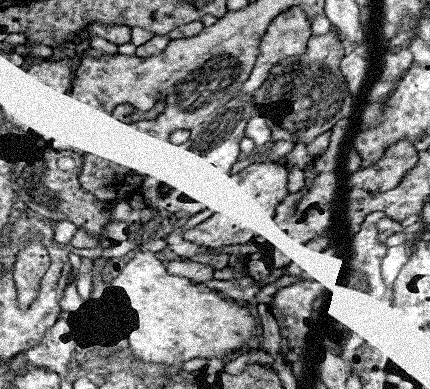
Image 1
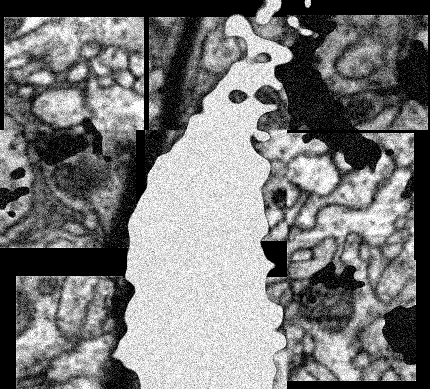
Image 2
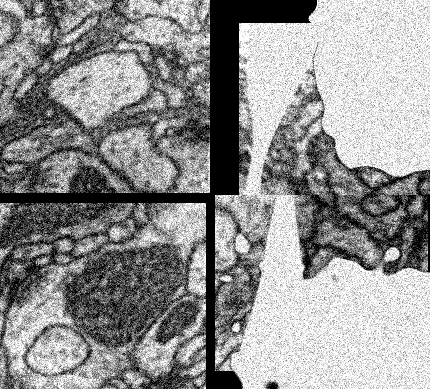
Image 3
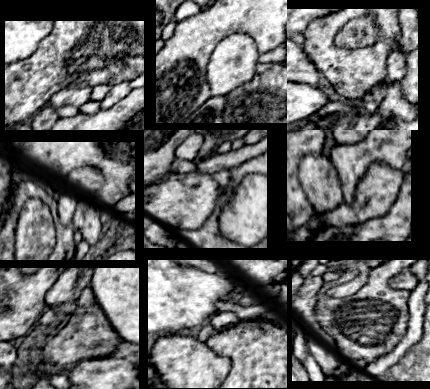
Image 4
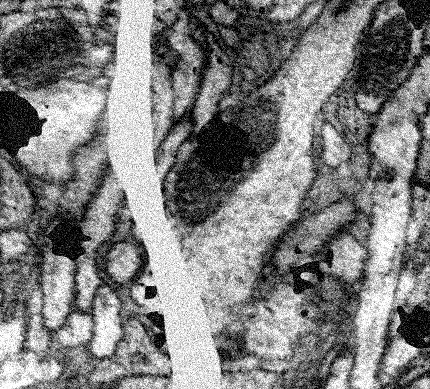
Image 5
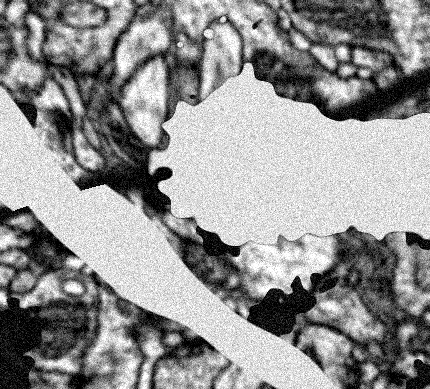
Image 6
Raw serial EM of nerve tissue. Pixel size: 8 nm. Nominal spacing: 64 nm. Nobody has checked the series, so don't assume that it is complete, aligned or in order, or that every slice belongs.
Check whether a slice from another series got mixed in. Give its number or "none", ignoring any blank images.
5

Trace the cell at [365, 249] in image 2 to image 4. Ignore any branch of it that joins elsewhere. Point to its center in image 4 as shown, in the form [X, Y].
[405, 281]

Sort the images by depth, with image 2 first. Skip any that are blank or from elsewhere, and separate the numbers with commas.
2, 1, 4, 6, 3

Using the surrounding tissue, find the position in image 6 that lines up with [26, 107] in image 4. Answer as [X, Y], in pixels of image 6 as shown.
[408, 60]

